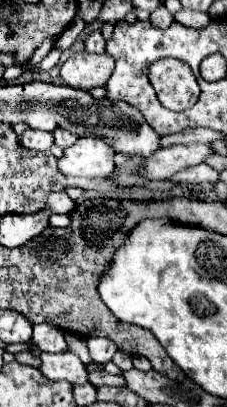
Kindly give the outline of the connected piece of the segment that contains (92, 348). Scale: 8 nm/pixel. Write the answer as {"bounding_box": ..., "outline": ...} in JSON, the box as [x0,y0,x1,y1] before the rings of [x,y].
{"bounding_box":[89,337,117,363],"outline":[[[89,337],[89,353],[95,363],[107,363],[113,359],[117,345],[107,337]]]}

